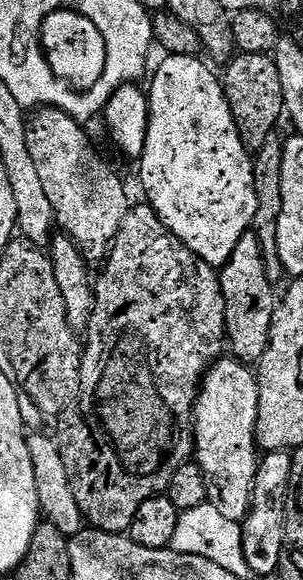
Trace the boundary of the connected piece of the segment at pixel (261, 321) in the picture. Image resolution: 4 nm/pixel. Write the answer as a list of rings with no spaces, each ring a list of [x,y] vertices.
[[[249,233],[238,241],[230,261],[219,268],[220,284],[226,301],[226,329],[230,351],[242,363],[255,364],[266,353],[270,341],[270,329],[274,321],[278,291],[268,275],[262,245],[255,233]]]

